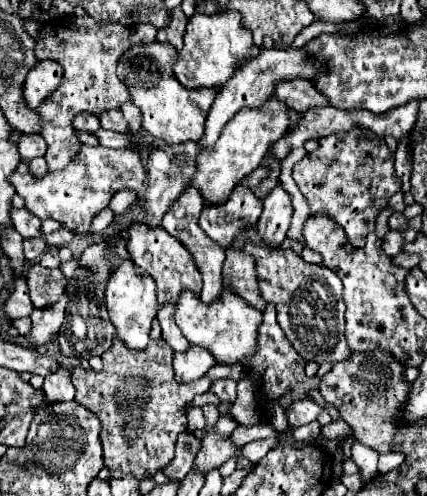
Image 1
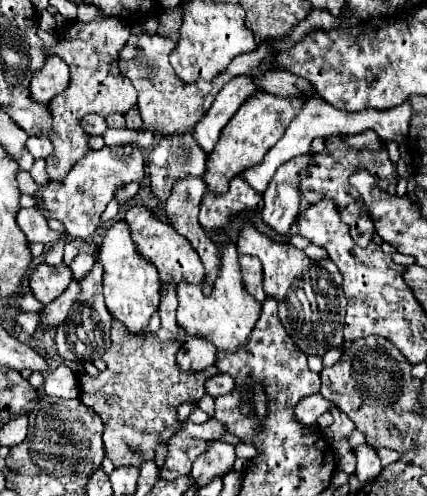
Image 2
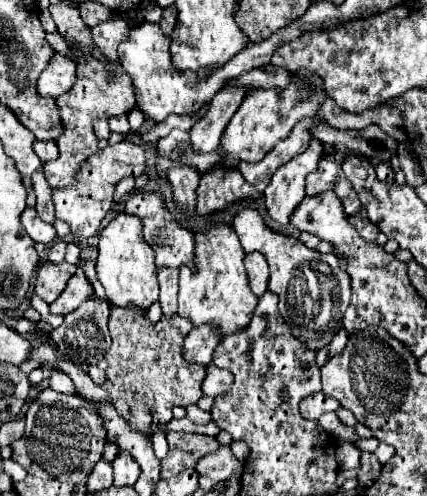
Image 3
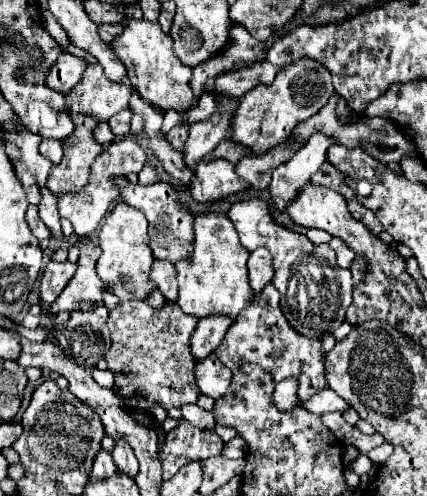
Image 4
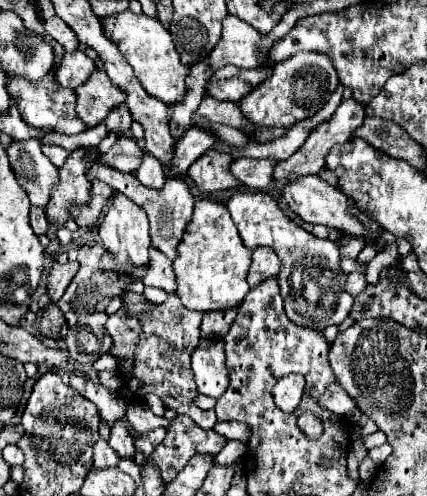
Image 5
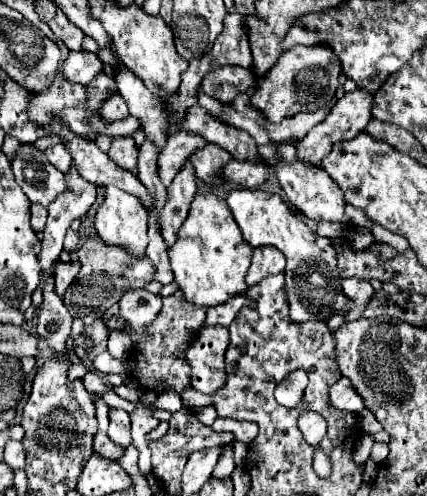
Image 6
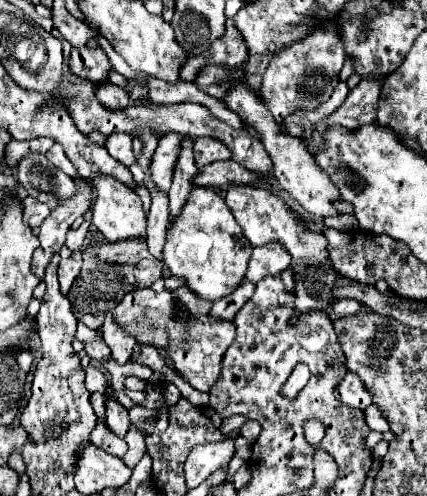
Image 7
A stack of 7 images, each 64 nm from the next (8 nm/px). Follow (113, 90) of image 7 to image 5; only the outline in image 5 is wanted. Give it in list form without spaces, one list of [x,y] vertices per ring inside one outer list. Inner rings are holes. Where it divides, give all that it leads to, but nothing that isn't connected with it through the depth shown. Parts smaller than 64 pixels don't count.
[[[120,104],[120,108],[112,108],[112,112],[106,116],[104,124],[112,130],[112,132],[128,132],[132,118],[128,112],[126,104]]]

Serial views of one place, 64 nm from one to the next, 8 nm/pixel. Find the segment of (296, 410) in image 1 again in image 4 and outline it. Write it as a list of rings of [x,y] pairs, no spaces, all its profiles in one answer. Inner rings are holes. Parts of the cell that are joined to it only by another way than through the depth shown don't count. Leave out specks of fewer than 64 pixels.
[[[324,388],[322,392],[314,394],[308,402],[302,404],[308,412],[314,414],[326,414],[326,412],[344,412],[350,406],[344,404],[344,400],[340,400],[340,396],[336,396],[336,392],[332,392],[332,388]]]

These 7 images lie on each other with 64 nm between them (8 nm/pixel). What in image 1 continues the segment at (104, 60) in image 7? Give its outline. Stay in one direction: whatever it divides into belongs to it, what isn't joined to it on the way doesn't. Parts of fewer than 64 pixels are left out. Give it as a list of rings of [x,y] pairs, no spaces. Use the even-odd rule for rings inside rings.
[[[40,60],[26,76],[24,82],[24,100],[30,108],[38,108],[52,88],[58,88],[62,76],[60,64],[54,64],[54,60]]]

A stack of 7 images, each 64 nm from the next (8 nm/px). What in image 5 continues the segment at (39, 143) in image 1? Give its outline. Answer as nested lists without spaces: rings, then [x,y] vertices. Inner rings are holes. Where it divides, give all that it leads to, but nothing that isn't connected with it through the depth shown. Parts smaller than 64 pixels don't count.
[[[42,146],[42,152],[52,160],[52,164],[56,164],[58,168],[64,164],[64,160],[68,158],[68,150],[64,150],[62,146]]]

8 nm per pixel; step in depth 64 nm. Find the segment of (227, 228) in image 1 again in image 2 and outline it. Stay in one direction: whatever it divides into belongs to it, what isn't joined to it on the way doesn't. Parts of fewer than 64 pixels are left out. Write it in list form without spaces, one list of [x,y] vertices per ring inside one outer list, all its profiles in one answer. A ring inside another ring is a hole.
[[[234,176],[226,194],[214,194],[210,190],[204,192],[198,218],[204,228],[214,230],[224,228],[232,214],[256,208],[262,208],[262,194],[256,194],[242,176]]]

